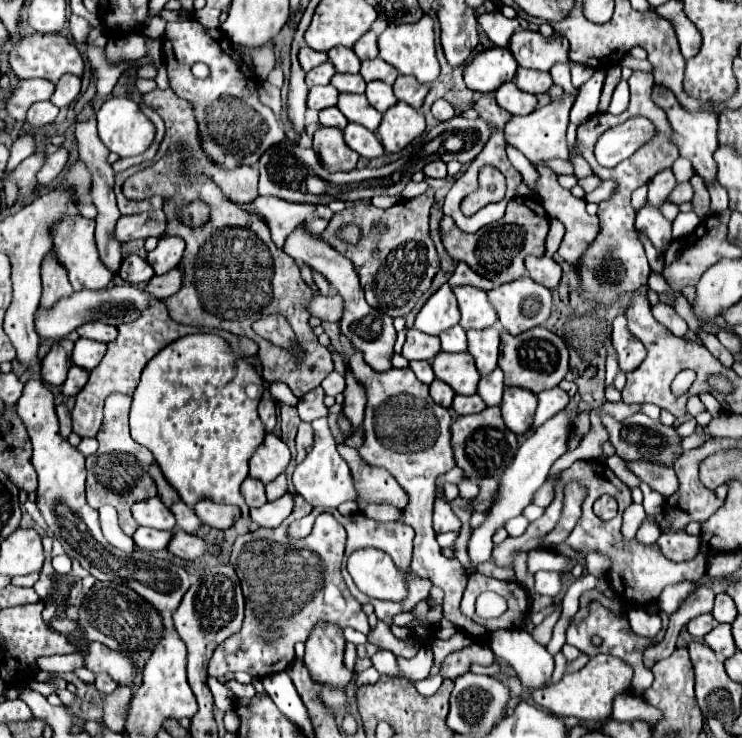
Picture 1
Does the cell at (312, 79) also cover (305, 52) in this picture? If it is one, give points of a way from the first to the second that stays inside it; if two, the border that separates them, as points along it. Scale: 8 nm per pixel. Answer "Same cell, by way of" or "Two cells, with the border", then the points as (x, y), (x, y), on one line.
Two cells, with the border (305, 72), (311, 71), (314, 67), (317, 67), (318, 65), (321, 65), (322, 63), (325, 63), (327, 60), (329, 60)

